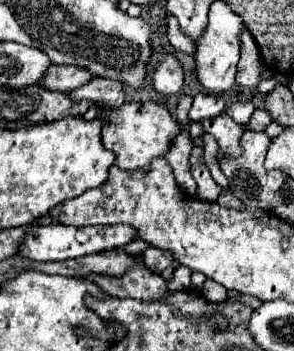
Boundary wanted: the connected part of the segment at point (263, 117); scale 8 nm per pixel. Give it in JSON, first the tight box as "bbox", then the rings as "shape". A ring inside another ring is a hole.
{"bbox":[249,109,273,131],"shape":[[[255,109],[255,113],[253,113],[251,119],[249,119],[249,127],[251,127],[253,131],[265,131],[271,121],[273,121],[273,119],[271,119],[271,113],[269,113],[267,109]]]}

